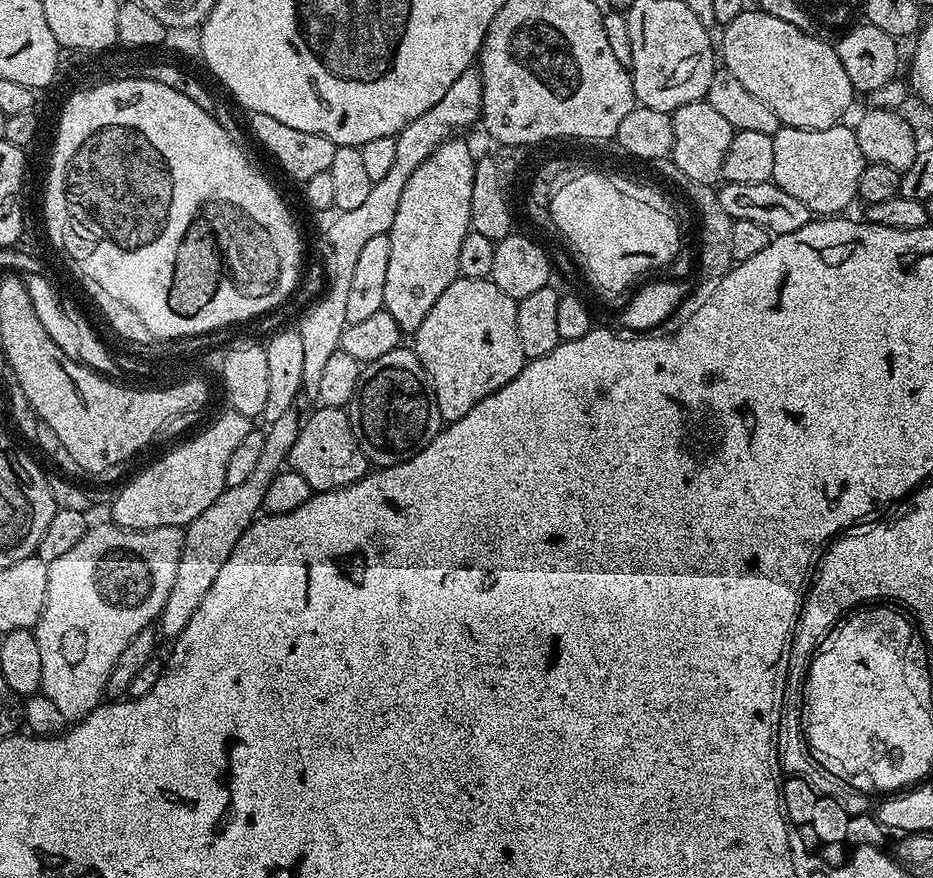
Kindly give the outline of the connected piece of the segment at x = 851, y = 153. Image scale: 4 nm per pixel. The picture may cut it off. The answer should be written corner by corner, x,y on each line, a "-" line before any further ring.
841,122
826,130
802,130
781,127
772,137
774,142
774,174
771,183
777,184
786,194
798,198
802,206
820,218
832,218
857,199
858,178
865,166
858,138
847,123

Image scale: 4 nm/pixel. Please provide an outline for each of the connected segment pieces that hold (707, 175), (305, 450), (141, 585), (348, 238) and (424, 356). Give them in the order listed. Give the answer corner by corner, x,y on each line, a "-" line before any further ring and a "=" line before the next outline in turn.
707,99
686,102
686,106
678,106
675,112
671,113
671,118
674,126
674,142
672,143
670,159
675,171
680,176
684,175
688,179
686,181
692,184
715,185
721,179
720,171
722,170
722,162
726,162
726,150
730,150
734,131
730,122
726,122
726,118
722,118
722,114
717,114
714,106
710,106
=
317,407
312,417
305,419
300,425
300,433
288,455
287,467
291,471
302,474
306,482
310,482
313,493
329,492
335,488
345,488
370,471
370,462
358,446
358,438
354,438
352,423
344,408
=
105,522
105,524
93,523
89,527
87,534
70,550
67,554
62,554
62,558
54,558
54,562
48,566
48,582
46,584
46,606
42,610
42,618
37,622
34,629
38,650
42,654
42,682
40,683
40,692
58,710
69,722
75,722
82,719
86,714
90,714
105,699
106,693
104,687
110,678
110,670
114,670
114,662
122,655
122,650
130,646
130,642
144,628
149,627
153,622
159,621
162,606
166,606
166,598
170,598
170,589
174,586
174,578
178,571
178,558
182,554
182,542
184,533
180,528
174,526
162,526
161,528
143,528
134,530
133,528
120,528
117,524
=
469,70
458,74
454,86
450,86
450,90
446,90
446,94
442,94
442,98
438,98
438,102
434,106
430,106
430,110
426,110
426,114
418,114
418,118
414,118
414,122
410,122
401,132
396,133
396,157
394,157
394,163
390,166
390,171
385,177
378,178
373,183
366,202
362,202
362,206
357,206
355,210
336,212
333,215
332,225
328,228
328,285
324,288
324,296
318,297
301,314
300,325
298,325
298,331
302,338
302,350
304,352
300,391
305,401
307,399
313,400
313,402
319,401
318,382
322,382
322,373
324,373
324,369
328,364
330,354
340,351
342,330
348,324
346,322
346,306
354,275
354,265
358,263
358,257
366,246
366,242
370,242
370,238
388,235
389,230
394,226
394,214
398,214
398,200
406,186
406,182
410,182
410,176
414,174
414,170
418,170
418,166
422,166
422,162
429,160
434,154
434,150
438,150
438,146
443,144
445,140
453,139
457,134
463,133
460,132
463,128
470,127
474,122
477,123
480,120
481,110
482,78
479,71
=
460,276
446,290
434,306
430,306
430,314
422,318
422,326
414,334
414,351
422,362
426,374
432,383
434,398
438,402
440,419
451,422
470,414
482,398
494,394
506,382
510,382
524,369
526,357
522,350
522,342
518,342
518,322
516,321
517,301
511,300
496,283
491,280
475,280

